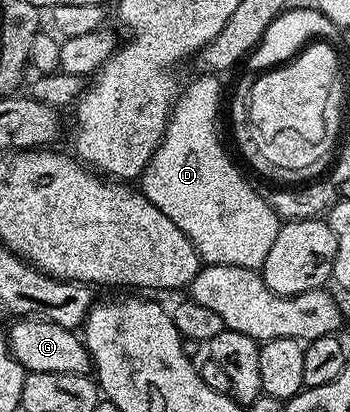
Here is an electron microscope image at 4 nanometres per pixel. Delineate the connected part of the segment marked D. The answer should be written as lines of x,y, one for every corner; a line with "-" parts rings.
204,76
208,78
196,79
177,99
172,109
172,115
168,117
168,127
164,133
164,139
160,142
160,147
154,152
154,156
150,160
150,164
146,167
142,175
142,192
151,202
156,205
160,211
166,216
170,216
170,220
174,220
174,224
178,224
178,228
184,233
194,244
194,248
200,253
201,259
205,263
214,266
241,266
242,268
250,268
259,271
266,260
266,252
270,252
271,246
274,244
274,236
278,236
282,219
273,212
268,203
267,197
263,193
259,194
250,183
244,179
244,174
228,159
228,154
224,151
224,146
220,143
220,134
216,131
216,121
220,118
220,82
219,77

